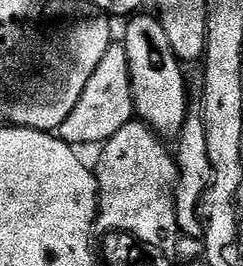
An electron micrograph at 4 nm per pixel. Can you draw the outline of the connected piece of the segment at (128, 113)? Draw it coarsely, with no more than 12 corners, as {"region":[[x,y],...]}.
{"region":[[127,50],[101,57],[57,134],[106,143],[135,118]]}

